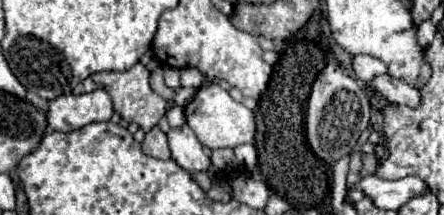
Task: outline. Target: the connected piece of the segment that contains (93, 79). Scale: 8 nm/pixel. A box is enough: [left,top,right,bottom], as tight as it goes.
[72,63,166,131]

